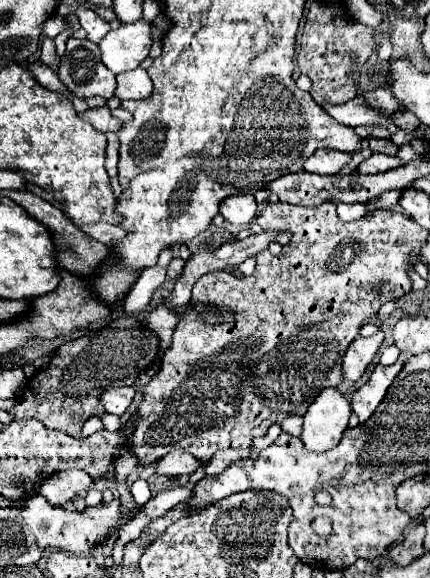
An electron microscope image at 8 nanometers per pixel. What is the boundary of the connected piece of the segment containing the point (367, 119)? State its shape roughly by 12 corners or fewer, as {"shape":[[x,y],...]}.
{"shape":[[364,97],[342,105],[326,103],[324,111],[348,127],[372,125],[382,113]]}

